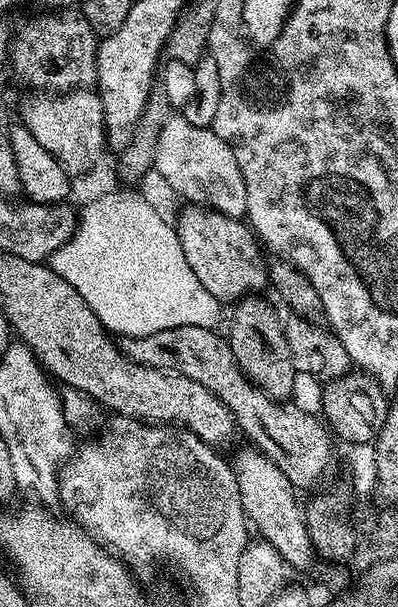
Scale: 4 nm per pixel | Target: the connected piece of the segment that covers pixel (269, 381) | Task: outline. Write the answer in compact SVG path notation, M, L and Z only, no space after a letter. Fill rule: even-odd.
M250 296L236 303L232 310L233 327L227 333L227 341L239 368L269 398L292 399L293 385L299 381L299 375L291 360L291 347L287 345L282 315L277 315L272 304L264 302L261 296Z

